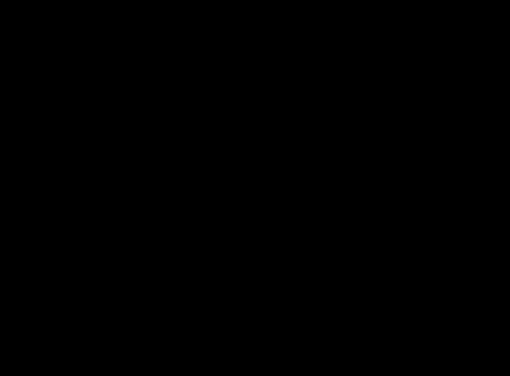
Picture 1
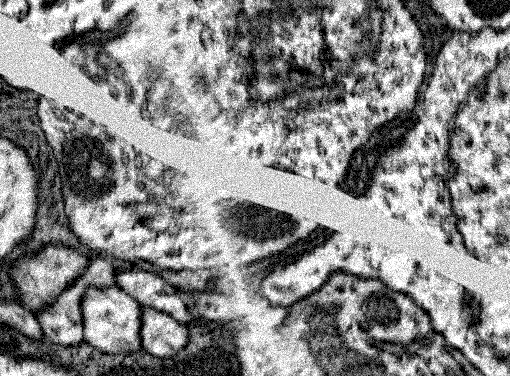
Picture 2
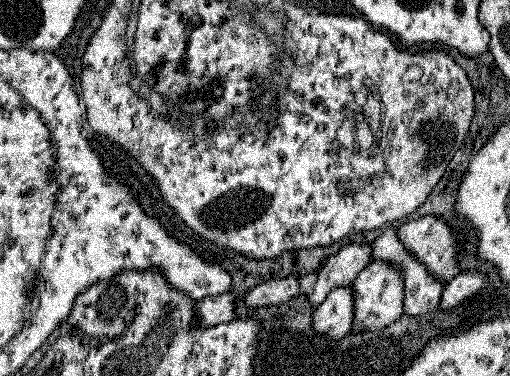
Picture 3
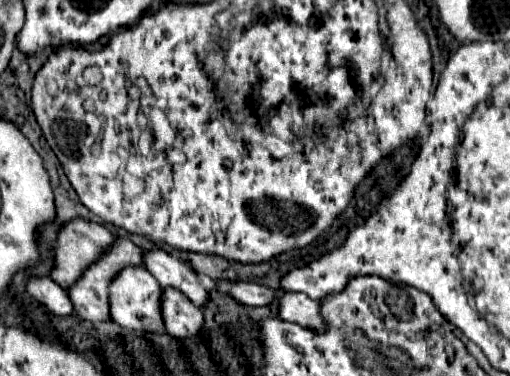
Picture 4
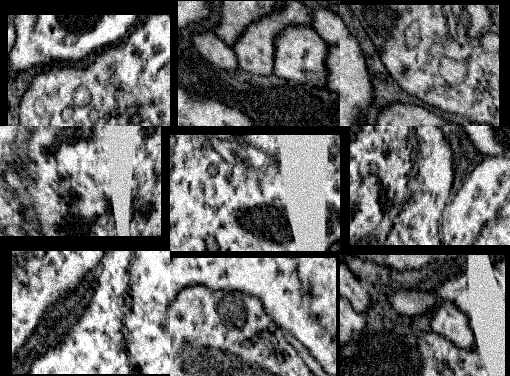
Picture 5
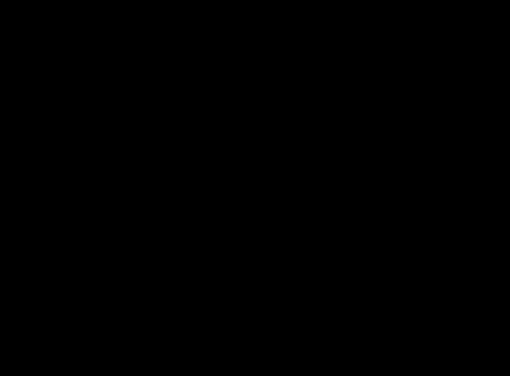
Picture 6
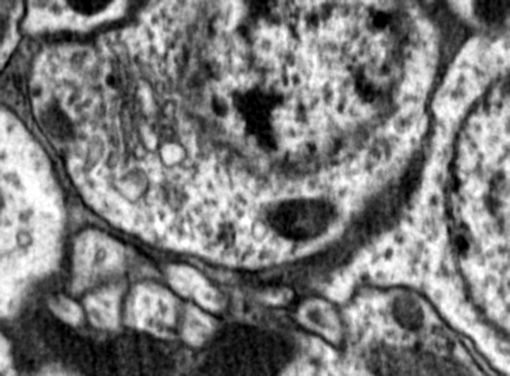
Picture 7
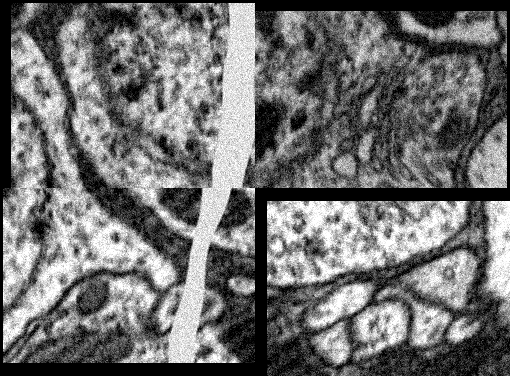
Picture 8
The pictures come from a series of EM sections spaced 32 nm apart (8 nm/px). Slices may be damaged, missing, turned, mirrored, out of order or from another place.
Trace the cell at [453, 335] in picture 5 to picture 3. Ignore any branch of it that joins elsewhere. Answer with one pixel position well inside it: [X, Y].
[211, 311]

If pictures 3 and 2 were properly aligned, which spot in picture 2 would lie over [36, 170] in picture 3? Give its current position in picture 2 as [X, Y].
[466, 161]

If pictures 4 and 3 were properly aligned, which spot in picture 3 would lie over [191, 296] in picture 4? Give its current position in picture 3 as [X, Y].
[318, 298]

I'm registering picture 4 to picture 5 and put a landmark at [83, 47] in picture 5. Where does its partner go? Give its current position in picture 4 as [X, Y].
[92, 27]

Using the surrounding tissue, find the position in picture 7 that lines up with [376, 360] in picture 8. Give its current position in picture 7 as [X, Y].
[157, 345]

